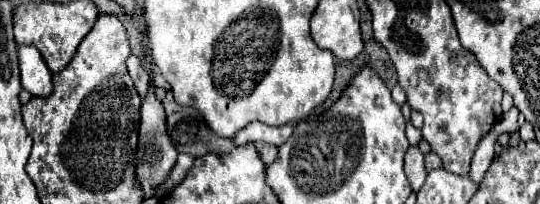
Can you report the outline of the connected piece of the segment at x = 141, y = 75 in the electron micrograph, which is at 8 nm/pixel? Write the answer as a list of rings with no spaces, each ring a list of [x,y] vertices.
[[[131,55],[127,59],[127,67],[129,67],[129,75],[131,75],[133,83],[135,83],[135,89],[139,91],[141,97],[145,97],[147,91],[149,91],[149,73],[141,67],[141,61],[135,55]]]

